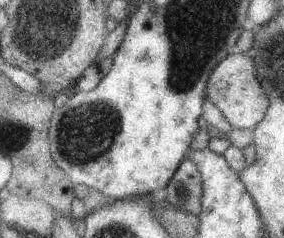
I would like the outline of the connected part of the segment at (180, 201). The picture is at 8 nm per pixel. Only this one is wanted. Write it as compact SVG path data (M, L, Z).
M190 158L185 160L180 171L169 183L164 195L175 207L185 209L185 211L201 217L204 204L203 195L205 195L205 179L203 179L199 165Z

